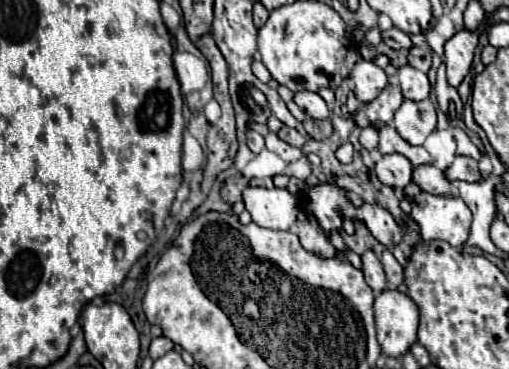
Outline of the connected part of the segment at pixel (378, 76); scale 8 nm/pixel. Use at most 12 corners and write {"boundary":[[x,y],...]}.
{"boundary":[[370,60],[352,70],[354,94],[372,102],[388,86],[386,72]]}

